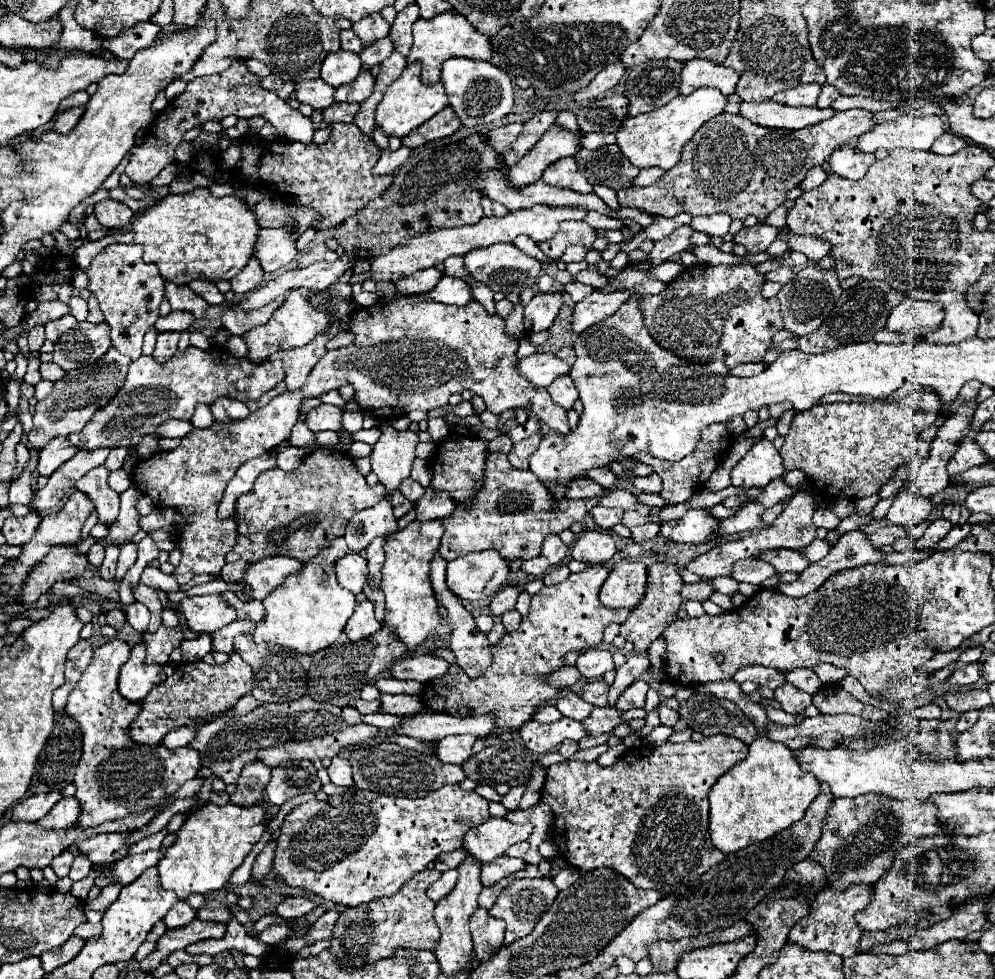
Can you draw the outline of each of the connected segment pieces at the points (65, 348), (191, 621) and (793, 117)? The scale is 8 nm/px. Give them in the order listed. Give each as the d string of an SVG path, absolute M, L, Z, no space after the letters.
M77 322L73 328L63 332L63 336L59 336L59 340L55 342L53 362L63 370L87 366L99 360L109 346L111 336L107 322Z
M219 594L187 596L181 602L173 604L175 610L185 616L187 626L193 632L215 632L237 620L235 612L225 604L225 600Z
M767 100L767 102L761 102L761 104L743 102L741 114L745 118L749 118L751 122L759 124L759 126L799 130L799 128L807 128L807 126L813 126L813 124L819 124L823 120L833 118L837 114L837 110L817 108L817 106L791 108L791 106L783 106L783 104L777 104L773 100Z

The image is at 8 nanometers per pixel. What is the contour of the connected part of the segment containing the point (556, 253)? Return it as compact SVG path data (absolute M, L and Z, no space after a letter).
M583 220L579 222L563 222L559 226L559 232L555 234L553 240L549 242L543 242L539 244L539 248L543 250L543 254L551 256L551 258L559 258L567 246L585 246L585 248L593 248L593 242L595 242L595 230L585 224Z

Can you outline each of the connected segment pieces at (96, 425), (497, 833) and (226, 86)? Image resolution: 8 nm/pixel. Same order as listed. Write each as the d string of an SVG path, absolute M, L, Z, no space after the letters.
M189 346L185 350L177 350L175 356L165 364L157 364L151 356L141 356L129 364L129 374L115 400L95 412L95 416L85 424L83 432L69 436L69 440L79 450L95 450L103 446L137 446L143 436L153 434L163 422L171 418L189 420L193 416L195 404L199 402L211 404L219 396L259 400L259 396L271 390L279 380L283 380L283 368L279 362L265 360L263 364L251 364L245 358L239 360L229 356L225 348L199 350Z
M489 818L487 822L479 824L479 828L471 828L467 832L463 850L471 852L485 864L495 860L497 856L503 856L509 846L526 841L531 832L531 822L515 824L505 818Z
M245 60L233 62L227 70L215 74L215 76L201 76L187 84L185 92L171 100L159 114L155 114L153 124L149 126L149 132L141 146L135 146L133 156L125 168L125 174L137 182L151 182L167 164L175 162L175 148L183 140L185 132L201 126L207 120L223 120L227 116L237 118L253 118L263 116L267 122L271 122L277 132L293 142L311 142L313 138L313 126L311 120L305 118L299 110L291 110L291 106L281 100L275 92L261 88L261 78L249 72Z

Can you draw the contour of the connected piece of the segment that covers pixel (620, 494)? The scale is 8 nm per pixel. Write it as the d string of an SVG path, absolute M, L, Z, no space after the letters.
M615 490L615 492L609 492L607 496L601 496L599 500L601 506L611 506L611 508L623 508L623 510L637 510L641 516L647 516L649 514L649 506L645 504L639 504L635 494L631 492L625 492L625 490Z

